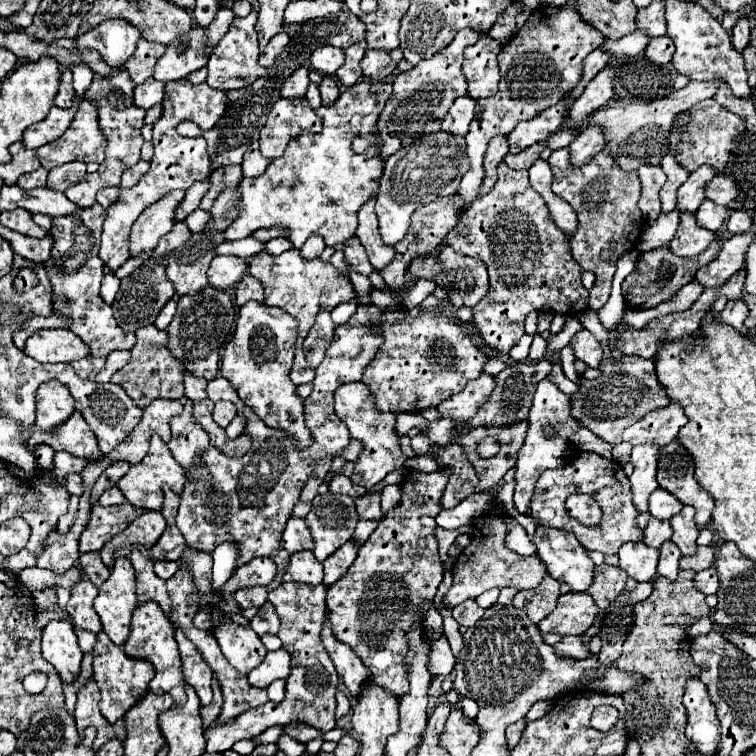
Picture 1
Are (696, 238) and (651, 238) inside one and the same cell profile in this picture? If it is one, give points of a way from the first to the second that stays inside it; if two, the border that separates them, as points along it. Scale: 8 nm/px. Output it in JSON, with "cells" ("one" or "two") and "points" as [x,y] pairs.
{"cells":"two","points":[[667,246],[667,244],[674,238],[675,232],[678,231],[678,225],[680,225],[681,214]]}

